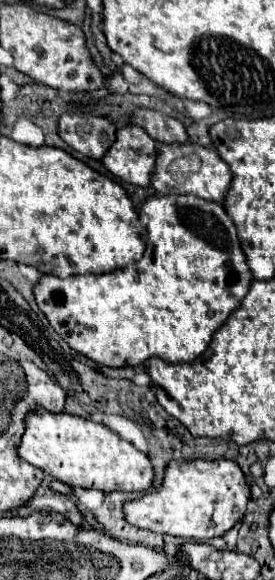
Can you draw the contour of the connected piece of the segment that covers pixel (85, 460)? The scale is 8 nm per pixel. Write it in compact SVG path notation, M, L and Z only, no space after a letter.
M37 408L25 416L25 432L17 446L17 456L45 474L73 488L97 488L101 492L145 492L153 482L149 458L113 430L89 418L69 412L45 412Z

